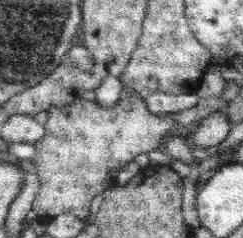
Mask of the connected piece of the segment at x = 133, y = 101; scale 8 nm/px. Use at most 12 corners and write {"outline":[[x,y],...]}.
{"outline":[[137,94],[51,106],[32,210],[84,219],[95,195],[221,95],[168,115]]}

